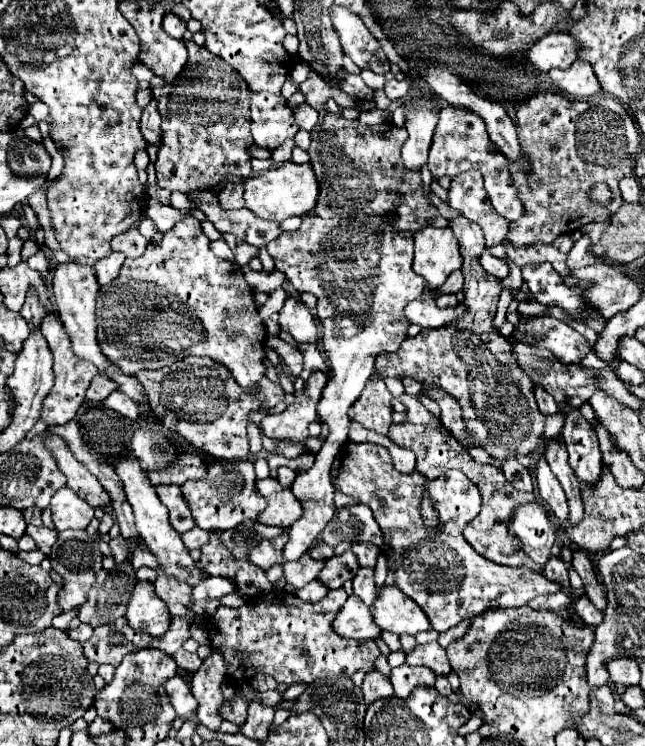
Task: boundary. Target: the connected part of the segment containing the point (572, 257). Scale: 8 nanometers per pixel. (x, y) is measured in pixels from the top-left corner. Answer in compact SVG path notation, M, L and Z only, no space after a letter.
M582 235L574 247L570 249L568 257L566 257L566 265L568 269L576 269L576 267L586 267L586 265L592 265L596 263L596 259L588 253L588 245L590 245L590 239L586 235Z

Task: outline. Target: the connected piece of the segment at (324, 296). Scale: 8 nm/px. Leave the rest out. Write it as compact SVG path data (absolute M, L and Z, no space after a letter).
M304 217L298 231L286 231L268 243L268 253L278 271L284 271L296 291L308 291L318 297L316 315L320 321L320 349L330 363L330 379L322 393L320 419L328 423L330 435L316 453L312 469L296 475L292 493L302 503L302 517L288 527L288 543L284 545L284 563L298 561L304 545L310 547L324 525L332 519L334 489L330 483L330 467L336 453L348 439L348 409L360 397L366 381L374 375L374 361L384 351L398 351L412 325L404 315L404 307L416 299L426 281L412 271L414 241L410 235L394 233L392 225L380 217Z

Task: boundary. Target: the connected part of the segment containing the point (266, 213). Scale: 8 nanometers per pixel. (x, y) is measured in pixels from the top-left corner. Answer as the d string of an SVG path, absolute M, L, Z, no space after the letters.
M286 161L278 167L272 167L272 169L260 173L258 177L246 179L244 187L246 187L246 191L244 191L246 207L250 211L254 211L258 217L278 221L278 223L288 217L306 215L308 211L314 209L316 199L318 199L318 181L316 181L316 175L314 175L310 163L296 165L292 161Z

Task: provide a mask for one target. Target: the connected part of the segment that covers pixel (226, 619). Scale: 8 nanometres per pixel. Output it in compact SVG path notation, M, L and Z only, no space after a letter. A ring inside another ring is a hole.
M330 589L328 595L318 603L304 603L300 597L290 593L266 593L252 597L252 603L248 601L238 609L218 607L216 613L208 617L206 631L212 649L222 653L228 679L236 691L234 699L224 701L218 709L222 719L244 725L250 701L242 699L240 689L256 673L272 675L278 683L286 683L290 687L302 681L310 685L316 679L354 675L360 669L372 671L374 659L380 657L376 643L372 639L345 639L332 631L334 615L344 601L346 593L342 589ZM240 672L244 676L240 676Z

